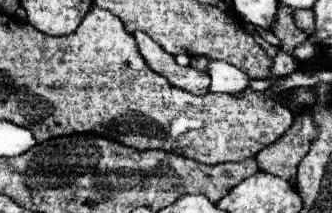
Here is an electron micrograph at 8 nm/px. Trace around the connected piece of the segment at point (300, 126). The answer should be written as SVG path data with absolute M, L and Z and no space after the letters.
M308 112L296 114L292 128L274 144L266 146L256 154L256 162L260 170L294 182L296 168L300 160L308 154L312 138L316 138L316 126L310 114Z

